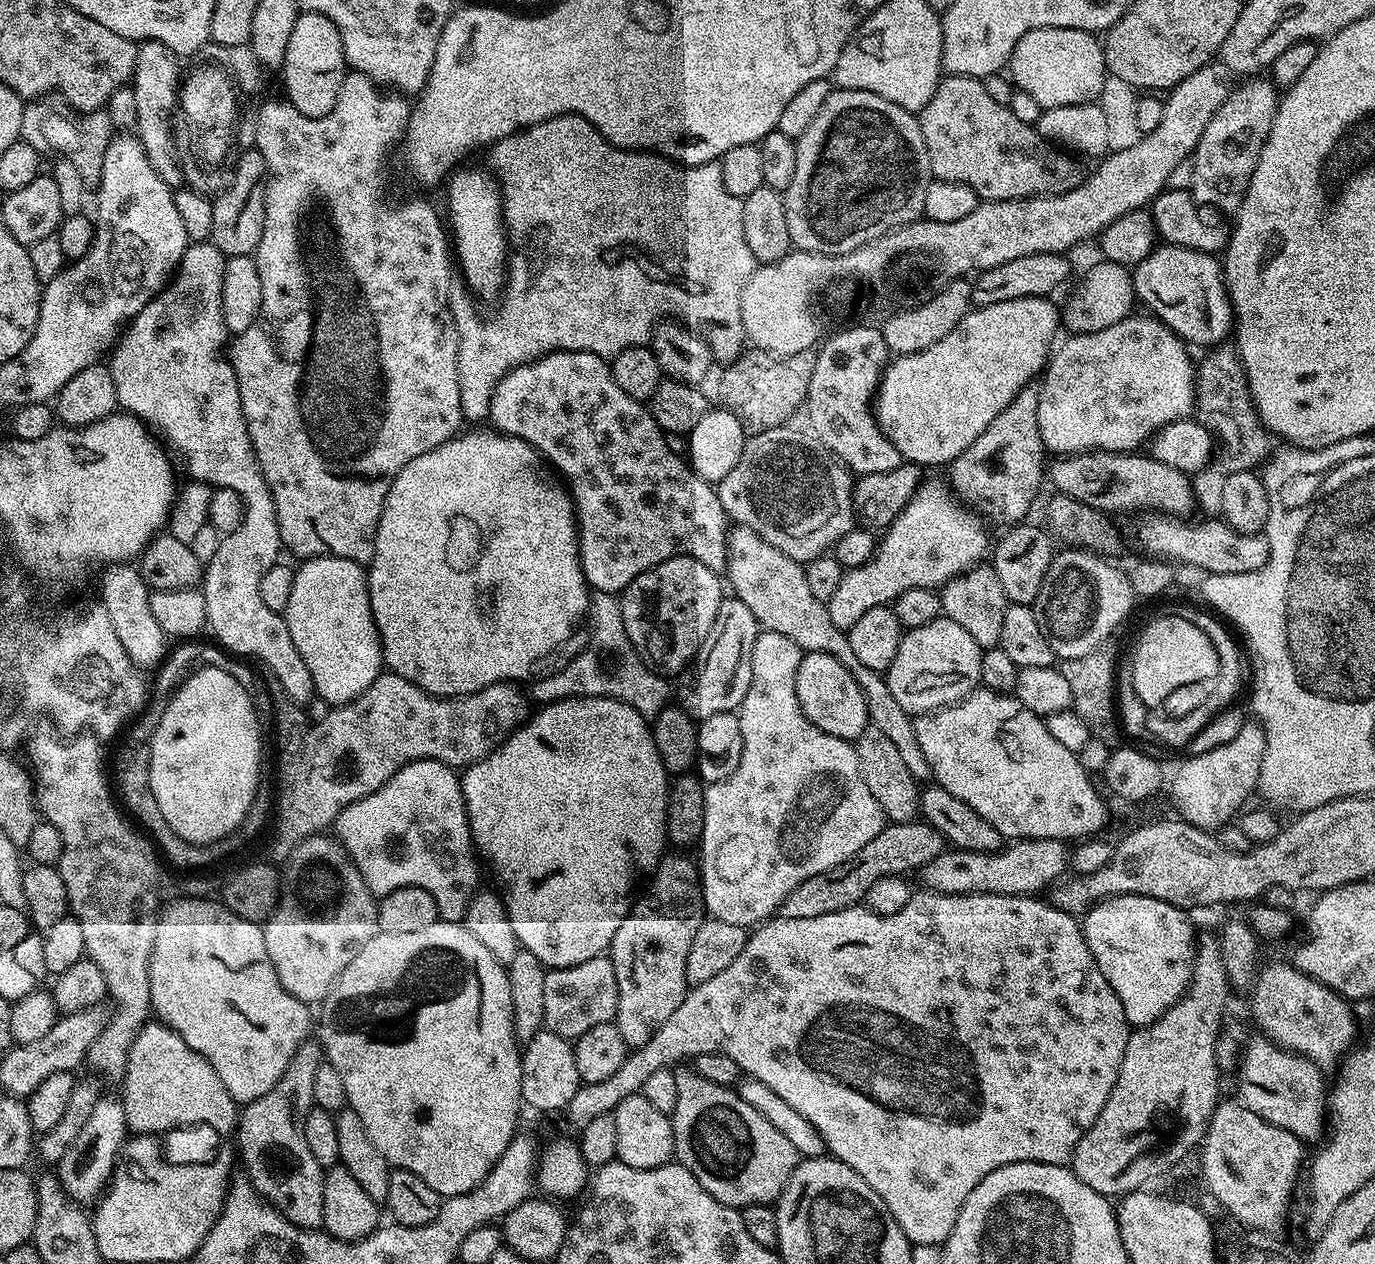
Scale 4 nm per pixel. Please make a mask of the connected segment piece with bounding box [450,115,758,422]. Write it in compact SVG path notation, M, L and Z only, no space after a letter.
M555 116L541 124L535 124L522 132L502 138L497 144L487 149L487 167L500 186L500 194L504 205L502 217L503 227L510 237L511 249L506 260L506 283L502 288L500 309L496 316L483 320L476 313L473 297L467 291L453 291L450 296L454 322L458 330L458 382L460 383L460 401L465 421L483 421L488 415L488 407L492 401L498 382L510 370L538 360L549 352L589 352L595 356L611 358L627 348L638 348L649 343L652 329L665 318L679 322L685 328L699 332L706 338L712 349L712 358L717 365L733 364L745 351L746 337L742 326L742 290L750 278L750 274L758 267L754 254L750 254L750 246L746 246L746 234L742 234L742 202L730 190L726 190L722 182L722 170L719 163L682 165L667 156L643 150L613 148L606 137L596 130L590 122L580 116Z

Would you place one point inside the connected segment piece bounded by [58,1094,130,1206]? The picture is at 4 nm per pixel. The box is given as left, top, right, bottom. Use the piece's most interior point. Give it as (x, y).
(85, 1169)

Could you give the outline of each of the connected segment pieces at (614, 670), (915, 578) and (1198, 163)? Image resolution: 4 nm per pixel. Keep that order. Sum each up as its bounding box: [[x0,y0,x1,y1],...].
[[531,591,669,718],[827,479,990,630],[1190,78,1278,214]]

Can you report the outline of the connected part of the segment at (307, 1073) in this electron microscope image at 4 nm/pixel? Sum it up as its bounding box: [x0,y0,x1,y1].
[238,1042,325,1229]

